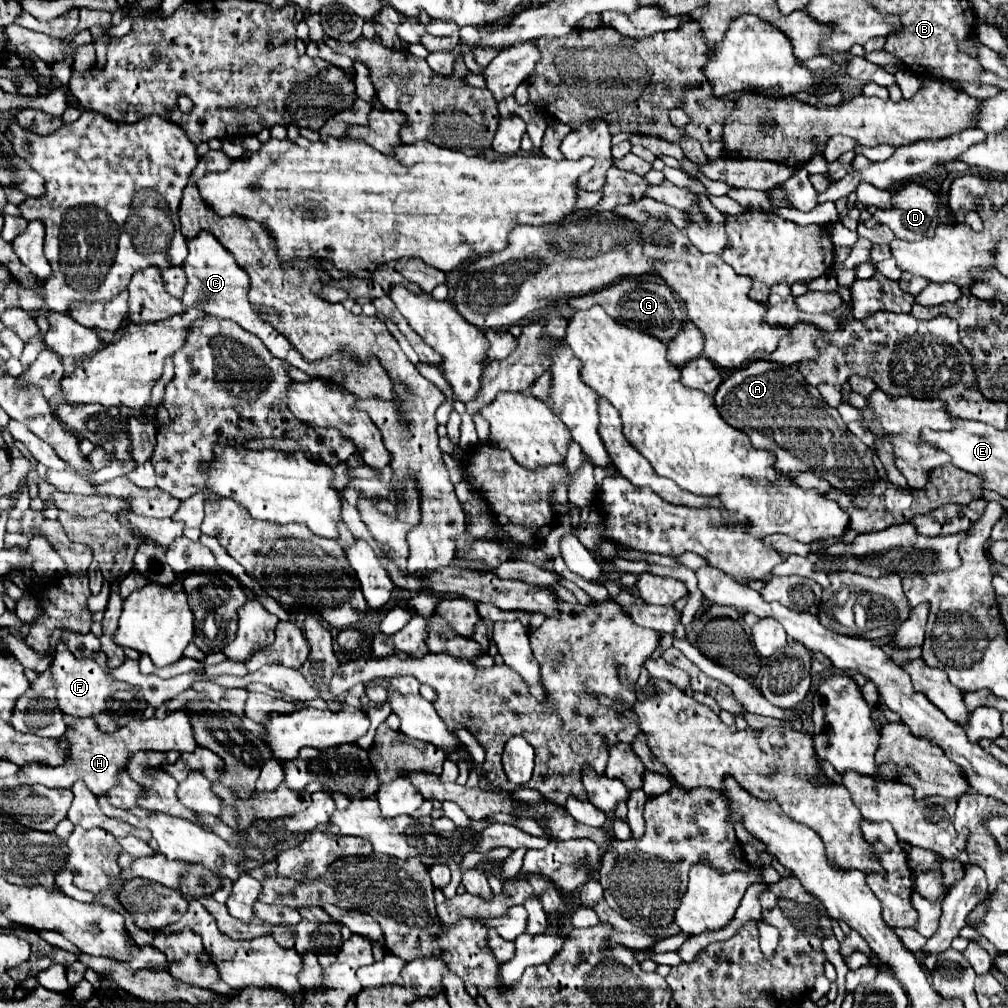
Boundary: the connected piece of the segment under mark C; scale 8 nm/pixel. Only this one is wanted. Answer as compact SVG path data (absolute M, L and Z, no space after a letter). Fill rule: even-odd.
M201 232L197 238L189 240L187 244L189 244L189 256L183 262L183 270L187 274L189 284L185 288L185 296L183 296L181 302L185 306L197 304L203 312L207 312L211 316L217 316L217 318L235 320L241 328L245 328L247 332L259 336L261 342L269 348L269 352L275 358L287 360L291 366L295 362L295 366L305 368L307 362L297 360L297 358L293 360L293 346L291 346L291 342L283 334L279 334L269 322L263 322L259 318L259 314L253 310L253 306L247 300L247 290L249 290L249 276L247 276L247 272L239 264L235 264L235 258L215 240L215 236L211 236L209 232Z

